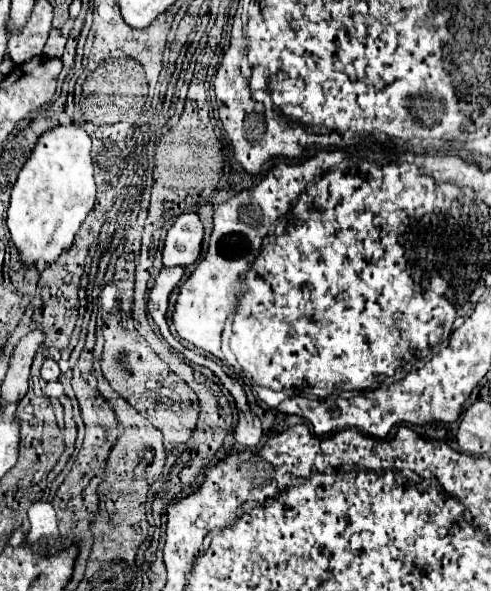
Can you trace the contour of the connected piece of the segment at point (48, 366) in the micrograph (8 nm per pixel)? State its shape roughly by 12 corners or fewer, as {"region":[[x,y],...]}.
{"region":[[47,358],[41,366],[43,380],[59,380],[57,362]]}

